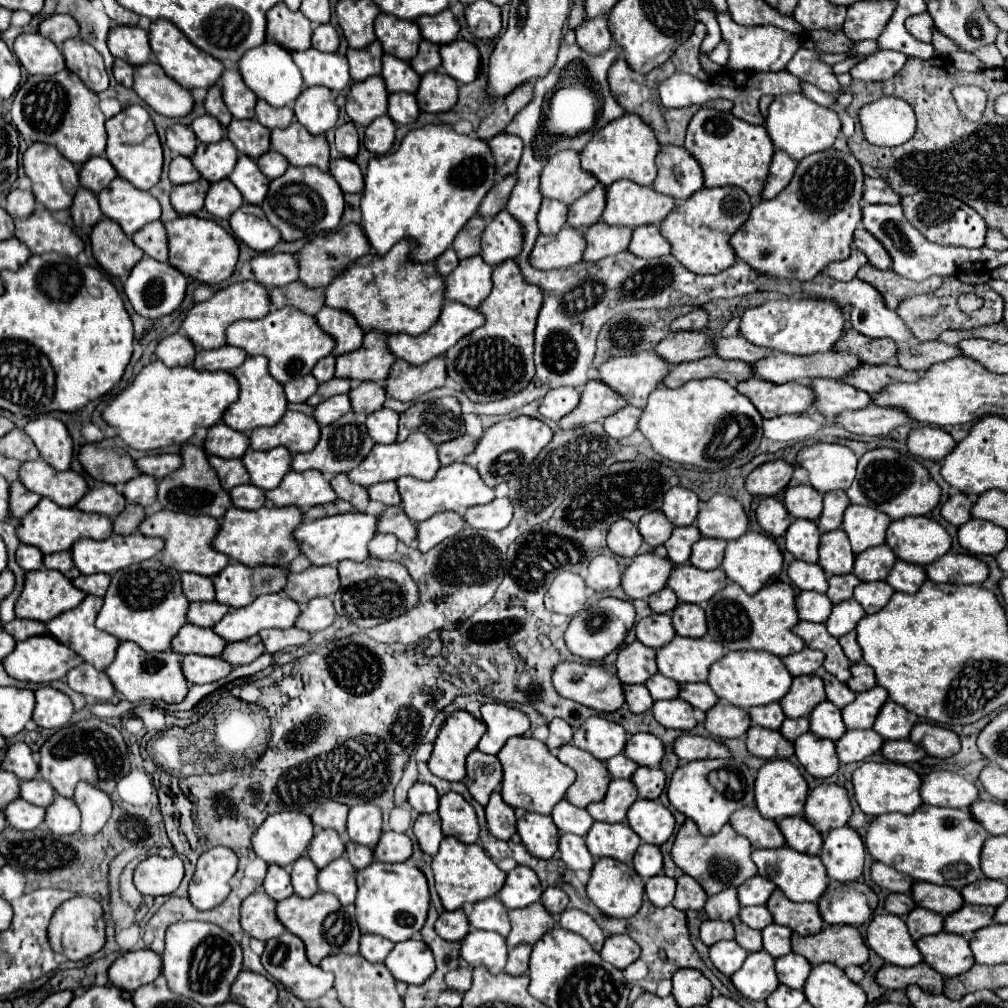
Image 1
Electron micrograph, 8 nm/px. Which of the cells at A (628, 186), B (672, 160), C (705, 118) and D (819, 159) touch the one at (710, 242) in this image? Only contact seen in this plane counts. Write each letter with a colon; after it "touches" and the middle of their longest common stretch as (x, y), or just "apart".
A: touches (669, 213)
B: touches (691, 194)
C: touches (732, 185)
D: touches (737, 229)

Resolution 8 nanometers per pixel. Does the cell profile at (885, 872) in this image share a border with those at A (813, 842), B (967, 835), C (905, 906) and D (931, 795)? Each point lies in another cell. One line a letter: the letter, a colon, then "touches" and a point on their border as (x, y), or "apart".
A: apart
B: touches (896, 869)
C: touches (898, 892)
D: apart

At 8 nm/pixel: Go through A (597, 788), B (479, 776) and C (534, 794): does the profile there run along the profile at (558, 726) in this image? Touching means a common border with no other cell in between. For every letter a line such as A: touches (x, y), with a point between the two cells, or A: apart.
A: touches (561, 746)
B: apart
C: touches (548, 749)

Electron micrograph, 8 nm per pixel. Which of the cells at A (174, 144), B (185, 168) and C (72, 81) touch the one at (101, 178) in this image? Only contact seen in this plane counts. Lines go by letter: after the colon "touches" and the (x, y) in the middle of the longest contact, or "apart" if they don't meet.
A: apart
B: apart
C: touches (91, 157)

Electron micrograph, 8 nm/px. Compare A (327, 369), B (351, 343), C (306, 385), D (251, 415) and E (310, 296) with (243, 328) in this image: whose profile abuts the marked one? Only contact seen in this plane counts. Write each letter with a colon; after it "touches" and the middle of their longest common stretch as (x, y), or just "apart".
A: touches (319, 360)
B: touches (326, 333)
C: touches (297, 378)
D: touches (266, 367)
E: touches (295, 307)

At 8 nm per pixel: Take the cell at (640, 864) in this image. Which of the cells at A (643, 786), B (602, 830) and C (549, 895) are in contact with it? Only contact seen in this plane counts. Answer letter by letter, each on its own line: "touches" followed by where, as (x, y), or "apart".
A: apart
B: touches (634, 853)
C: apart

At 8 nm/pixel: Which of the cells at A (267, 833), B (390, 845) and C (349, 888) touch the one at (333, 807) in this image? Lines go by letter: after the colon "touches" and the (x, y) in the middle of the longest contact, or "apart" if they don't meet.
A: touches (312, 823)
B: apart
C: apart

